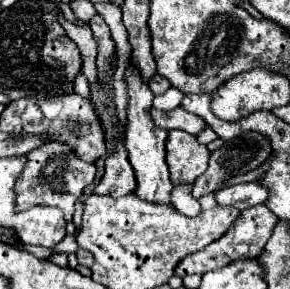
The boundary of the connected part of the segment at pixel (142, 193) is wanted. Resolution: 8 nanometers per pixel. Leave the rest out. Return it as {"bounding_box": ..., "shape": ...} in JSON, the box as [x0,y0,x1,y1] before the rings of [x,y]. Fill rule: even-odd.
{"bounding_box":[124,58,172,204],"shape":[[[132,58],[128,60],[128,68],[124,72],[124,78],[126,78],[126,84],[128,84],[128,108],[126,108],[126,118],[128,118],[128,124],[126,124],[126,132],[124,132],[124,144],[126,144],[126,152],[130,156],[130,164],[136,172],[136,182],[138,182],[138,198],[146,200],[146,202],[154,202],[154,204],[172,204],[170,200],[170,192],[172,192],[172,182],[170,182],[170,174],[168,174],[168,168],[166,168],[166,136],[168,136],[168,130],[164,128],[158,128],[150,116],[150,108],[152,108],[152,100],[154,100],[154,94],[152,90],[148,88],[148,84],[144,82],[138,66],[132,62]],[[132,150],[142,150],[144,152],[144,162],[134,158],[132,156]]]}

